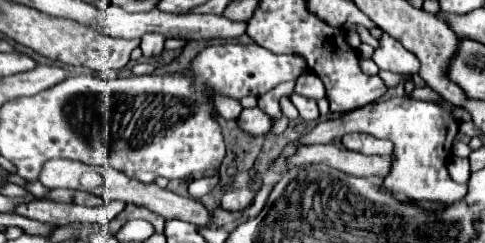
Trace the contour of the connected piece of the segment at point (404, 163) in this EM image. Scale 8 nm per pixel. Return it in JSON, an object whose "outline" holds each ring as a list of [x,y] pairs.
{"outline":[[[395,97],[380,103],[366,105],[362,109],[348,111],[340,117],[320,121],[312,131],[304,133],[300,139],[290,141],[282,153],[270,163],[270,169],[278,175],[284,175],[290,169],[288,159],[298,151],[302,145],[316,145],[316,143],[330,143],[334,137],[342,137],[346,133],[370,133],[378,139],[390,139],[394,143],[394,163],[390,175],[384,179],[384,187],[396,195],[404,195],[410,199],[426,199],[426,201],[442,201],[446,205],[454,205],[462,201],[468,193],[466,185],[458,185],[450,179],[446,171],[446,159],[452,151],[452,141],[458,133],[458,121],[454,121],[452,113],[442,109],[440,105],[416,101],[411,97]]]}

